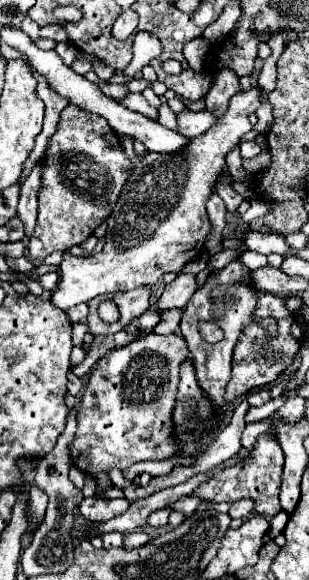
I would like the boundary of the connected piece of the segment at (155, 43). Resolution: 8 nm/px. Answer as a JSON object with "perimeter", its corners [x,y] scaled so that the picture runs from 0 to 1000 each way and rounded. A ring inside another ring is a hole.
{"perimeter":[[[450,53],[430,67],[430,105],[424,112],[398,122],[398,129],[430,133],[443,122],[456,122],[476,109],[489,109],[495,102],[508,102],[508,95],[521,91],[521,71],[476,53]]]}

